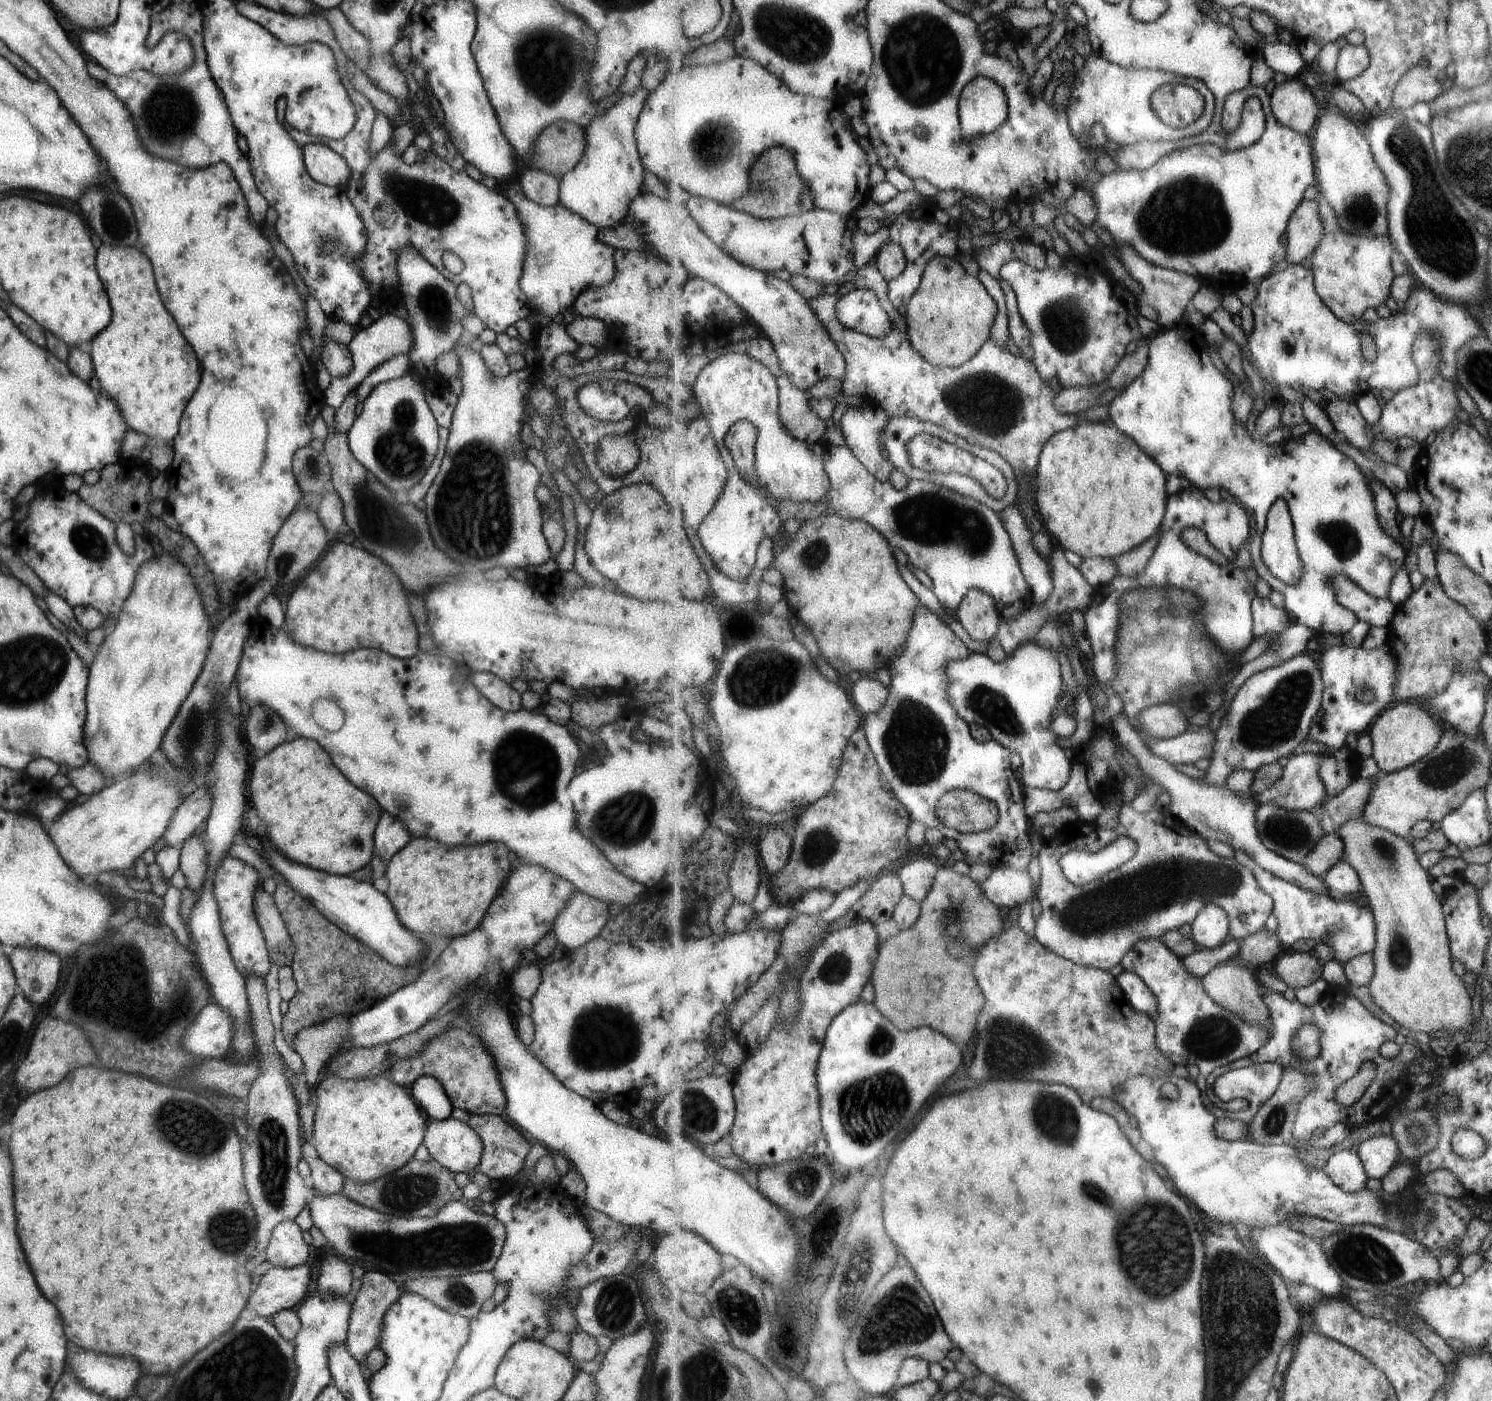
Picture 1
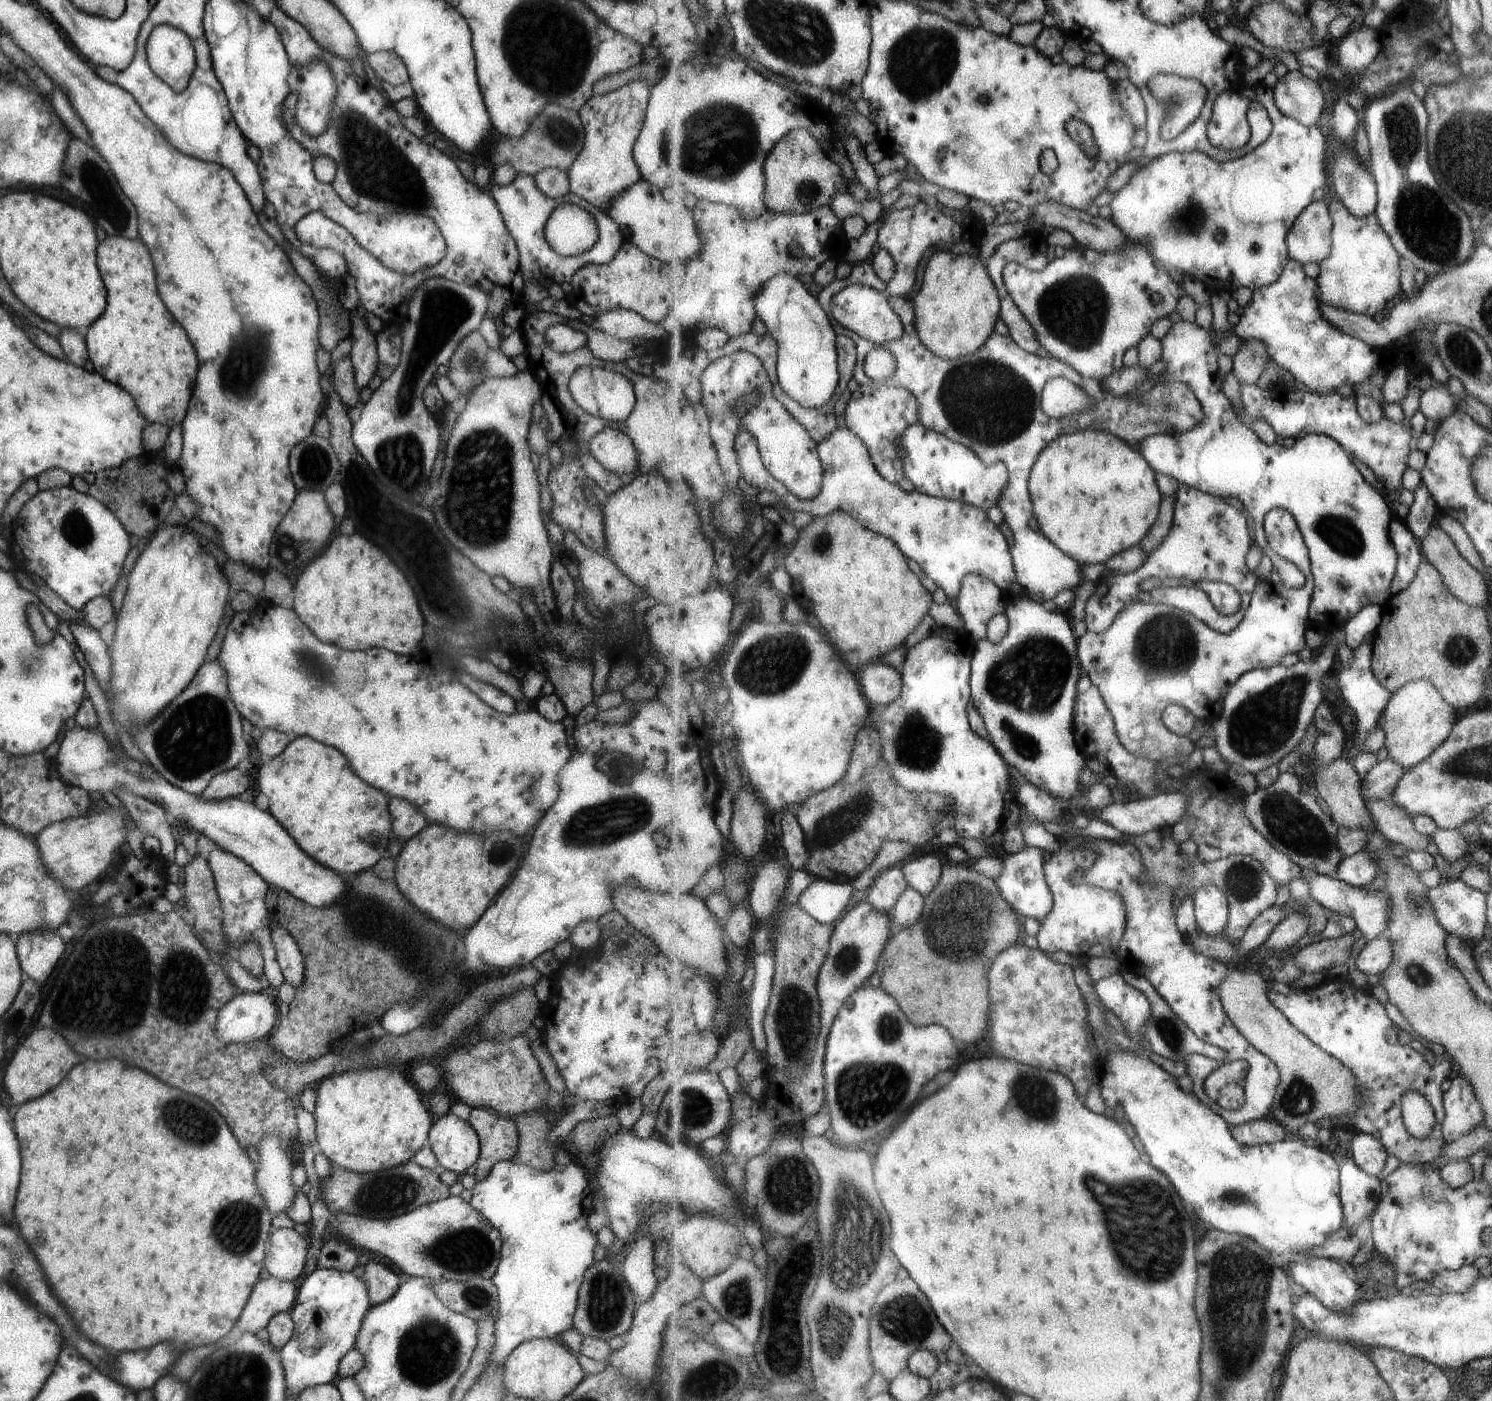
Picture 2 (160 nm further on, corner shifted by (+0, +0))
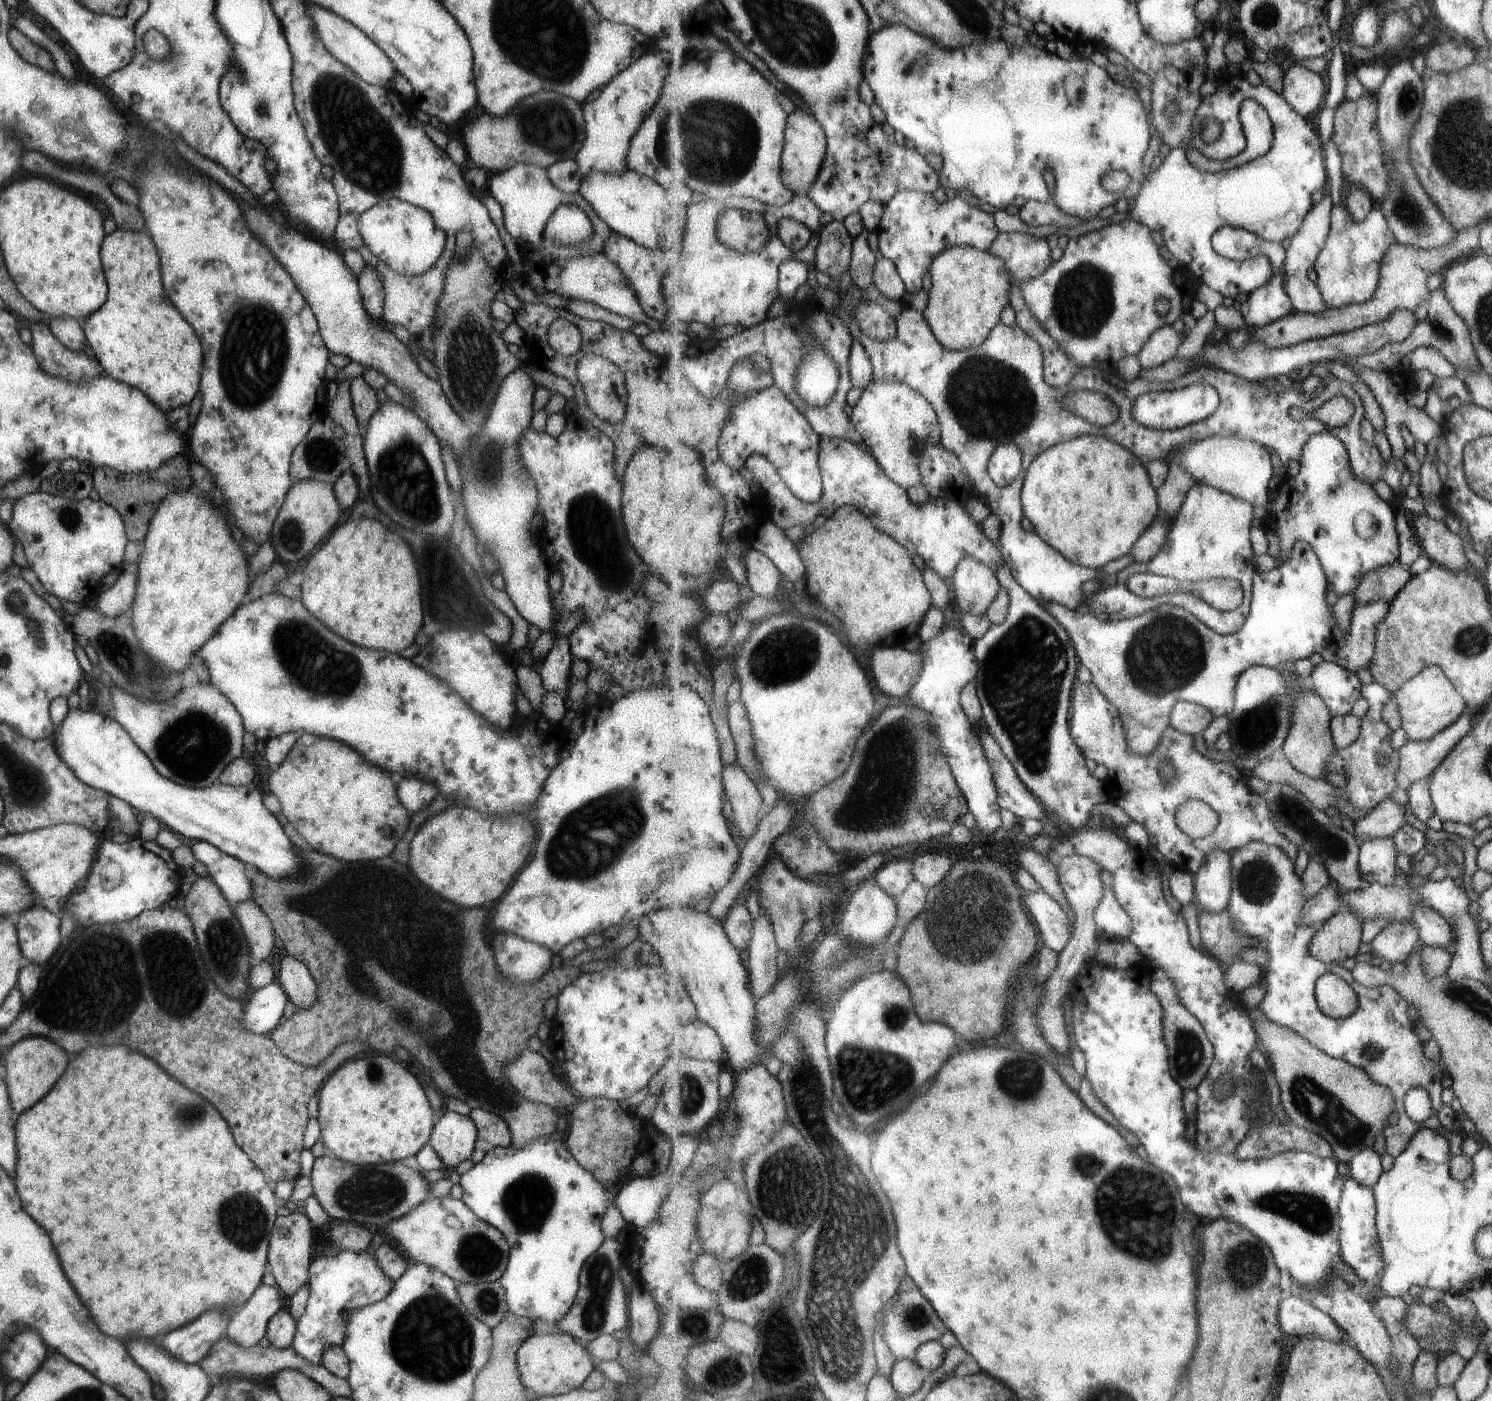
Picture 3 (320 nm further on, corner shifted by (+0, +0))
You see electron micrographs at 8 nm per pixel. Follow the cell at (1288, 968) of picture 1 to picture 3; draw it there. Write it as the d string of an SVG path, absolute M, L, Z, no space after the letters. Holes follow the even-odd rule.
M1349 908L1341 910L1317 929L1310 952L1318 961L1339 964L1359 954L1363 942L1363 922Z

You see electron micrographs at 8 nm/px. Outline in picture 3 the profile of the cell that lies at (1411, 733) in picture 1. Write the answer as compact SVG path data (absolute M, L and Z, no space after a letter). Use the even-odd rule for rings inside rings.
M1439 665L1425 667L1421 674L1412 678L1403 685L1401 690L1398 690L1396 697L1402 716L1402 728L1408 740L1411 741L1433 739L1435 735L1451 727L1466 707L1460 692L1457 692L1452 680L1449 680L1445 670Z

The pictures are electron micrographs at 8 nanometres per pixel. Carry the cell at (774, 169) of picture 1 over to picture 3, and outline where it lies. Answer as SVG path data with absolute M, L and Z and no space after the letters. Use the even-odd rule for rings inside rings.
M805 110L791 112L786 126L786 141L782 152L782 181L794 196L807 195L816 182L828 154L828 140L822 124Z

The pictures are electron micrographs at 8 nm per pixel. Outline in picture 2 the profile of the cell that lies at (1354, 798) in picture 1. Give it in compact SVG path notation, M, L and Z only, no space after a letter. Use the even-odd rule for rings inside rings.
M1391 757L1376 763L1363 779L1365 802L1373 799L1391 800L1400 778L1405 773L1406 768L1398 765L1398 762Z

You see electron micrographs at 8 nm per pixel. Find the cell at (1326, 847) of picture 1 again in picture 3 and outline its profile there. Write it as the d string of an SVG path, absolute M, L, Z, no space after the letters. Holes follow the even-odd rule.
M1387 797L1355 824L1354 832L1361 844L1366 840L1394 837L1408 821L1412 821L1408 811L1404 811L1395 800Z

